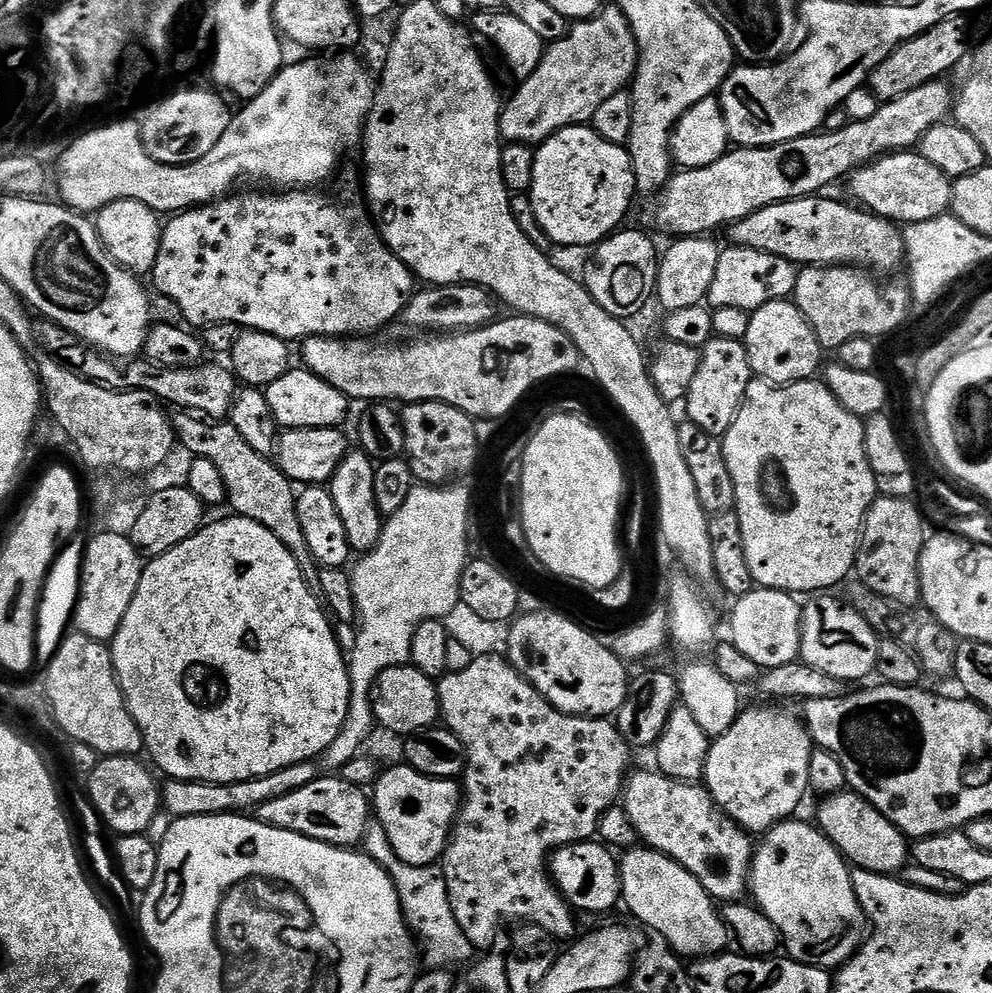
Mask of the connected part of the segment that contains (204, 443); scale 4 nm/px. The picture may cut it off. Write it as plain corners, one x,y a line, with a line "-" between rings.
180,410
171,417
172,430
176,433
179,447
193,452
193,457
208,460
216,468
216,475
228,491
227,503
232,504
231,511
237,516
245,516
270,530
290,554
298,562
304,575
306,586
314,594
316,601
324,603
325,594
322,589
321,567
314,554
310,554
310,546
306,546
306,534
302,534
302,526
298,526
298,510
296,509
297,489
293,481
284,475
284,471
269,457
258,454
242,434
230,422
209,422
188,410

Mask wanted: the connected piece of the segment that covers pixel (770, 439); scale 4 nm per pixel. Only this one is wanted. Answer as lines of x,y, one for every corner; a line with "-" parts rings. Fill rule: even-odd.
753,378
744,395
742,406
730,426
730,430
722,438
726,466
730,470
730,478
734,478
734,494
736,495
736,516
742,526
742,542
746,546
746,562
750,566
753,581
761,588
773,588
779,592
801,594
820,594
832,590
849,575
853,575
856,566
856,553
860,550
860,534
864,520
868,517
868,507
878,498
874,470
870,470
870,462
866,458
864,445
865,421
859,416
850,414
834,398
828,385
819,379
798,380
795,384
773,386
767,380

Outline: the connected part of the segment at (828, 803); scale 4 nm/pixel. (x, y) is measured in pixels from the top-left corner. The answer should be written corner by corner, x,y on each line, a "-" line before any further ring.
851,790
837,792
819,801
820,809
814,817
815,823
829,842
837,848
849,865
865,868
871,872
896,874
909,863
910,844
888,819
869,800

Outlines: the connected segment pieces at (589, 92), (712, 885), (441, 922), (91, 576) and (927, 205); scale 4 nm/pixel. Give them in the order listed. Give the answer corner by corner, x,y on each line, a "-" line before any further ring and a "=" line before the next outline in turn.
619,7
610,8
573,23
562,39
547,45
534,74
519,81
520,89
500,109
501,141
539,146
564,128
587,125
606,98
631,85
640,48
627,16
=
659,770
633,771
622,793
622,807
647,847
676,860
717,902
736,902
749,891
754,840
712,801
707,787
671,780
=
379,822
369,827
367,834
364,835
362,848
370,858
374,858
374,862
378,862
378,866
382,866
390,874
404,910
404,921
408,923
419,947
428,948
432,956
440,956
443,952
450,951
456,944
457,958
471,961
474,949
470,938
466,938
466,934
462,934
456,925
443,871
436,866
410,866
410,862
402,862
402,858
394,854
394,846
390,846
390,837
386,834
386,830
382,830
=
95,534
82,552
80,586
76,597
74,628
79,635
89,636
101,642
111,641
130,602
134,602
134,590
138,590
142,557
131,539
118,534
=
916,150
889,152
887,156
881,156
879,160
865,164
863,168
857,168
855,172
851,173
851,180
853,194
861,200
859,203
867,211
882,216
900,226
938,218
945,215
952,207
953,181
946,174
942,174
942,170
938,170
938,166
934,166
934,162
926,162
926,158

